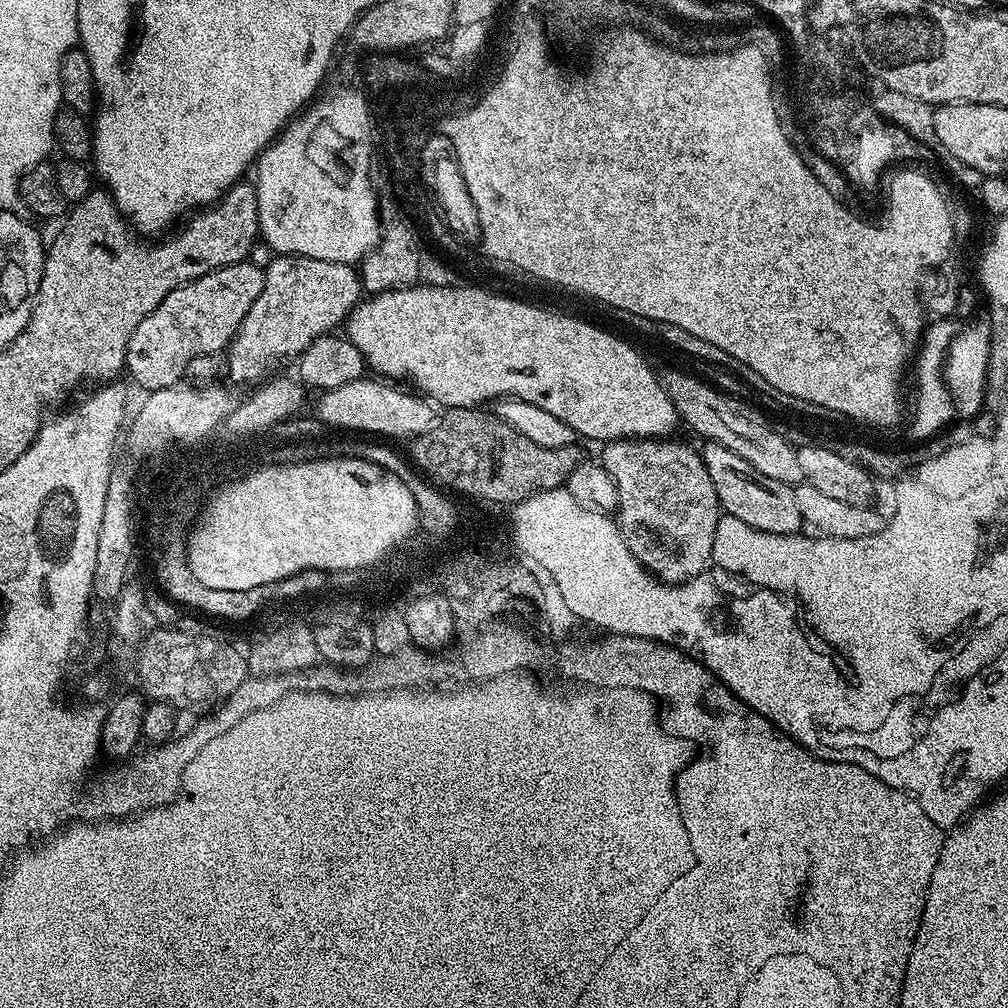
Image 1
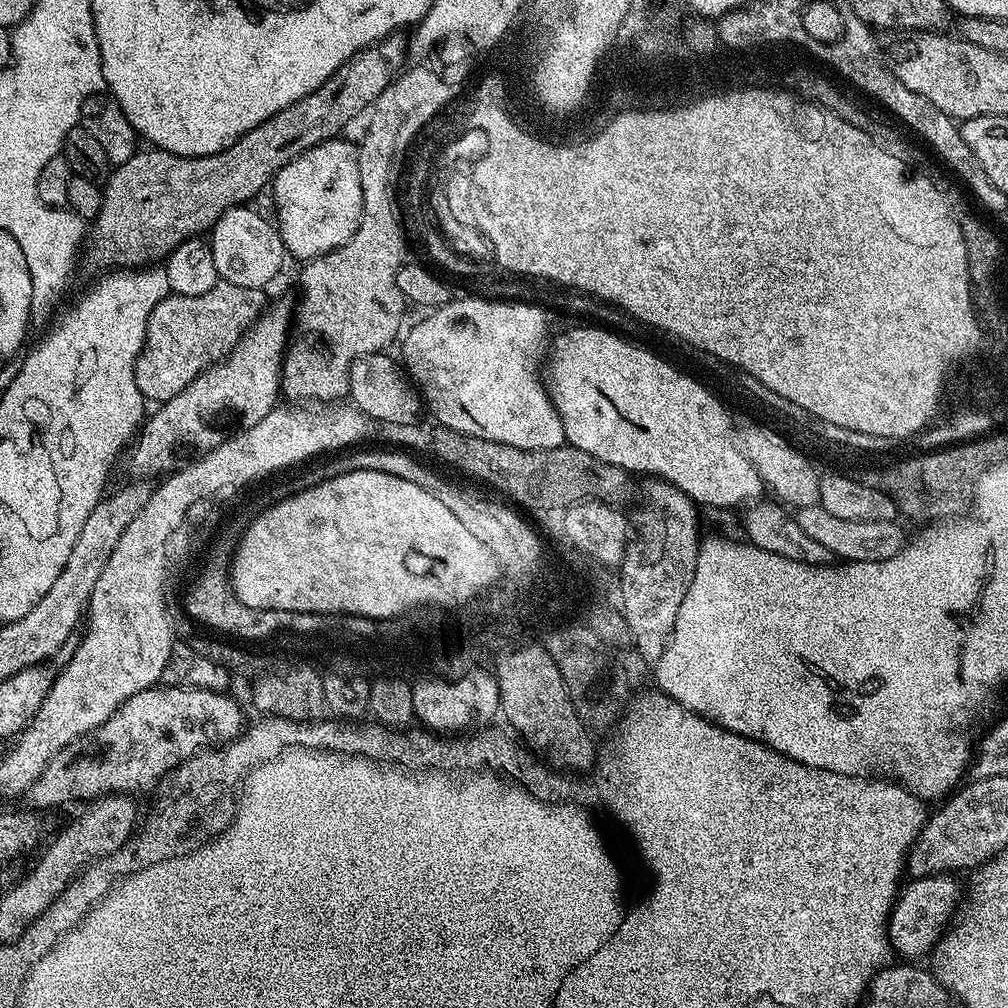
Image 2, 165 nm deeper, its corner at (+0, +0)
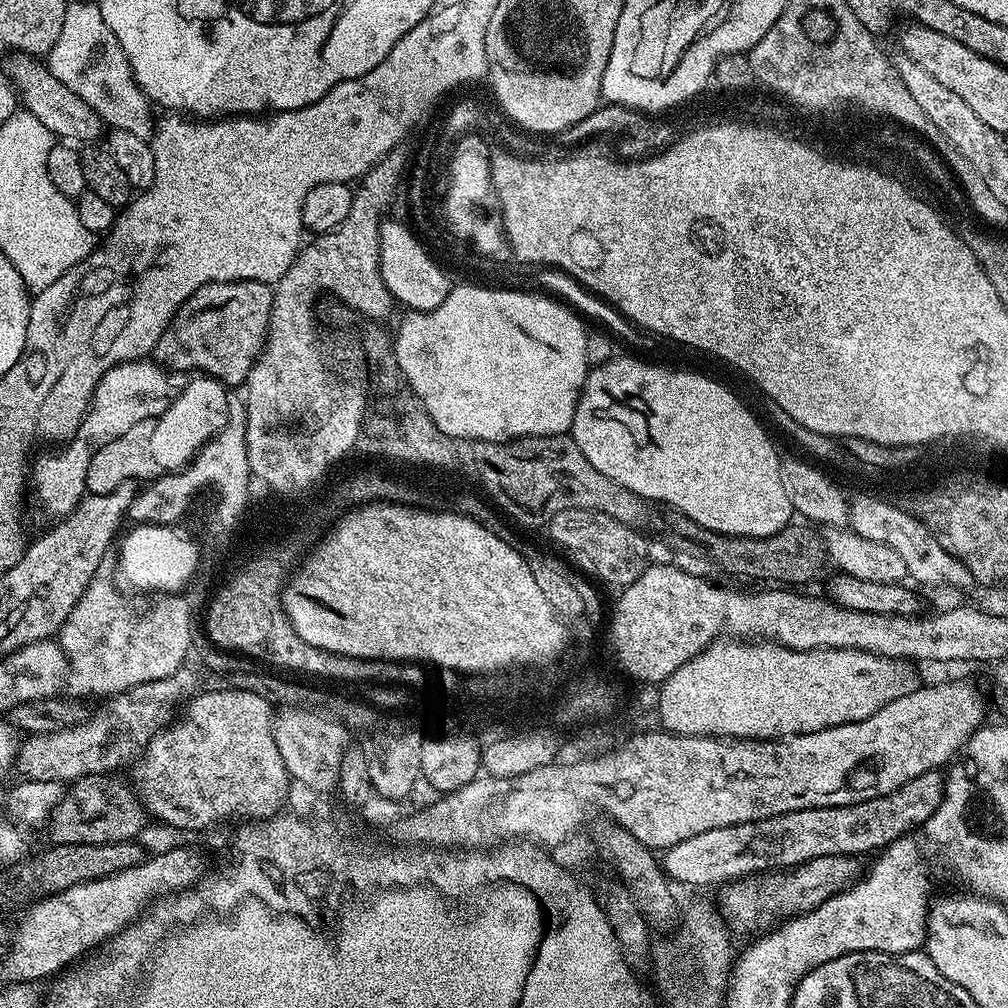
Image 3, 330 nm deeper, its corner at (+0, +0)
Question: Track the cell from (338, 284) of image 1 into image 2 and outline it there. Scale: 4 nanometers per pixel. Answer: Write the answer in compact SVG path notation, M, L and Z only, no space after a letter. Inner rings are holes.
M276 300L273 304L271 301L230 355L201 372L194 382L190 382L190 386L186 386L186 390L163 401L157 407L160 409L143 421L138 435L131 441L132 453L128 456L128 464L136 475L133 477L152 478L148 476L167 473L173 467L172 451L175 448L192 447L196 454L214 450L225 440L226 432L215 428L208 419L222 415L227 408L240 415L240 424L245 428L266 417L282 396L281 372L293 328L293 301Z

